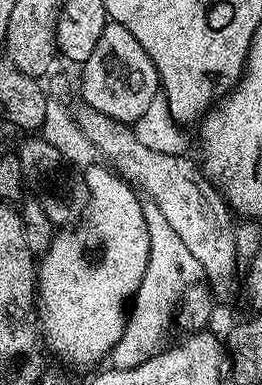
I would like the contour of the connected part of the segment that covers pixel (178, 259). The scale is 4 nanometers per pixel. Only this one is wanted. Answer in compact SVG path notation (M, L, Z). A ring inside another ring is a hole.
M153 203L144 205L144 222L150 235L150 259L146 263L146 275L142 275L142 283L130 302L122 339L118 339L111 351L110 365L113 369L133 369L157 352L168 324L171 321L173 324L174 314L184 293L202 277L198 259L190 255L189 248L174 233L174 228L170 227L165 216Z

